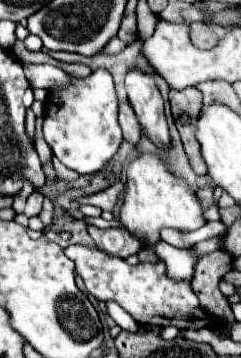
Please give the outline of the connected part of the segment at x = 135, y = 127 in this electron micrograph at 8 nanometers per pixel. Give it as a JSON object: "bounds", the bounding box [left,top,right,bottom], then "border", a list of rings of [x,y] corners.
{"bounds":[118,101,140,145],"border":[[[128,101],[118,103],[118,121],[120,121],[120,127],[124,131],[124,139],[128,143],[136,145],[140,141],[140,123],[138,123],[134,109]]]}

